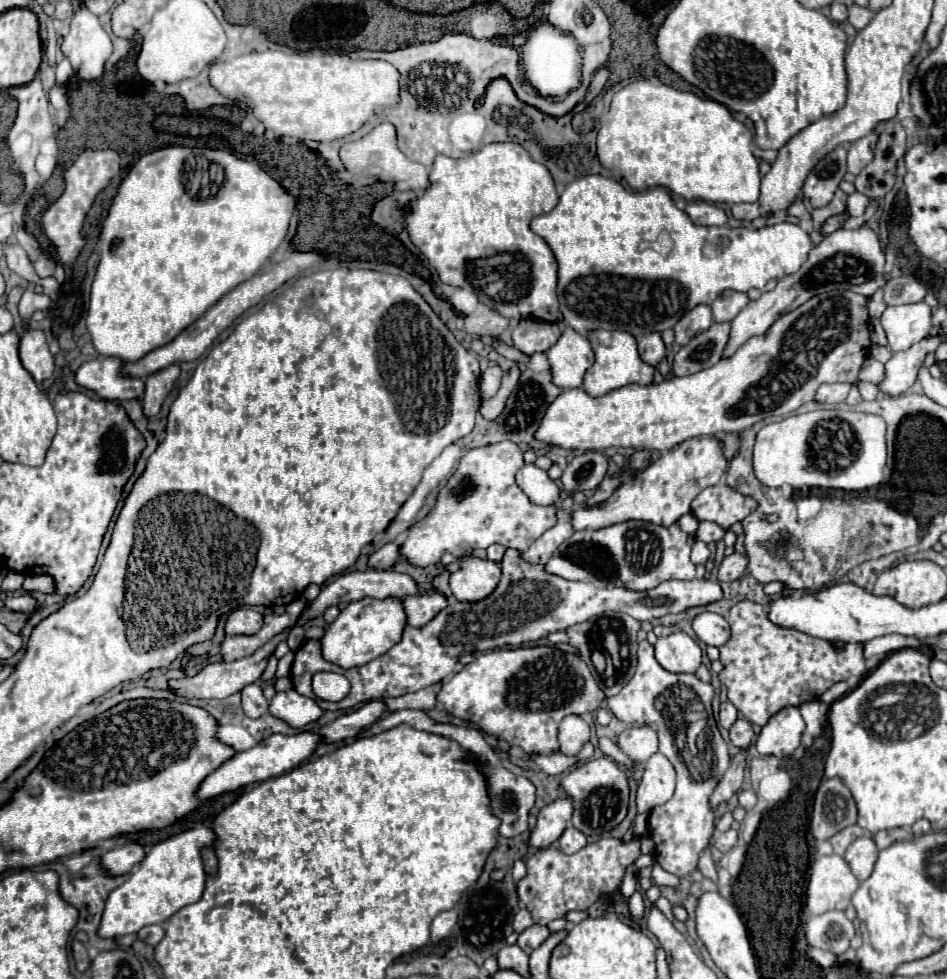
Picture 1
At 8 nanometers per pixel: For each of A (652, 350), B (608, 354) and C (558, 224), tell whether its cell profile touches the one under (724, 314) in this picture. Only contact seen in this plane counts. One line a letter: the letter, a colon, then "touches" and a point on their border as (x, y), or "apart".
A: apart
B: apart
C: touches (727, 290)

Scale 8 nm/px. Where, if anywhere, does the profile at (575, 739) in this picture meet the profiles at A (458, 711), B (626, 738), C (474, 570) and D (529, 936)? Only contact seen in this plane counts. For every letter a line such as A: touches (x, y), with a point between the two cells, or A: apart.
A: touches (560, 723)
B: apart
C: apart
D: apart

